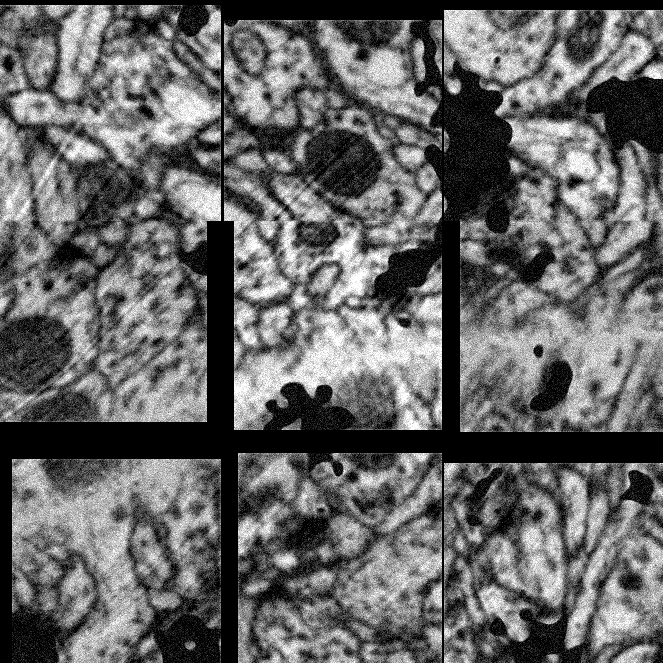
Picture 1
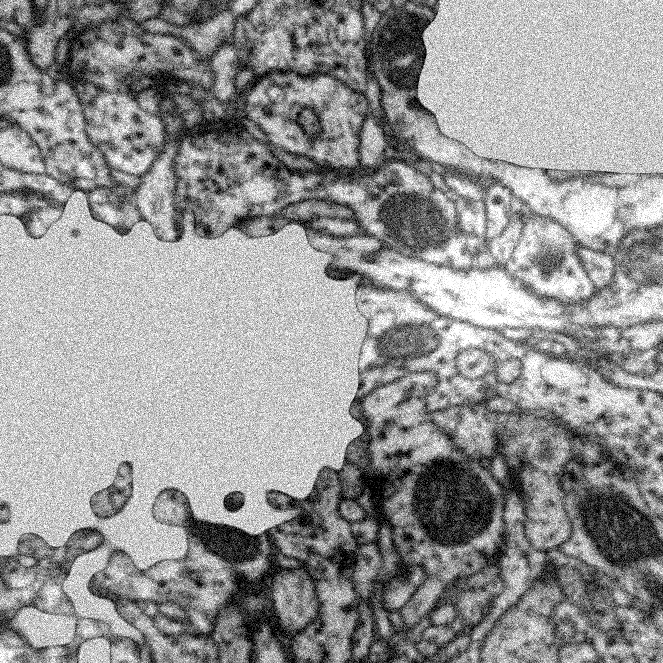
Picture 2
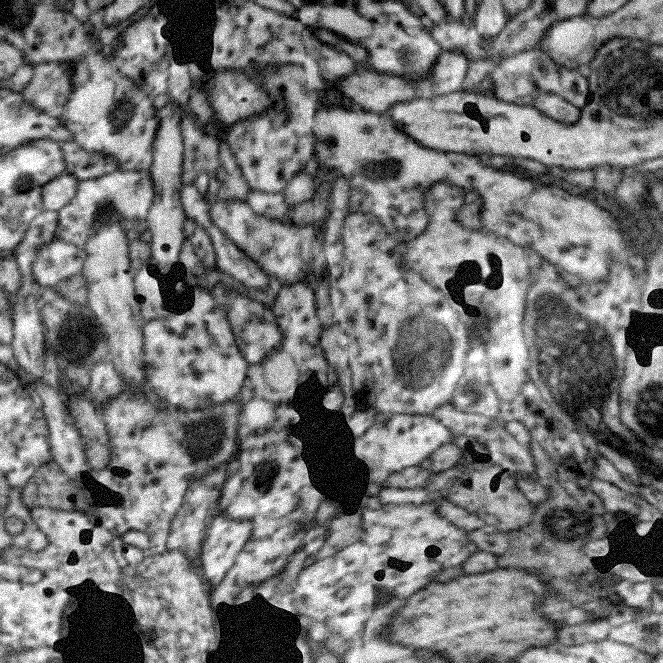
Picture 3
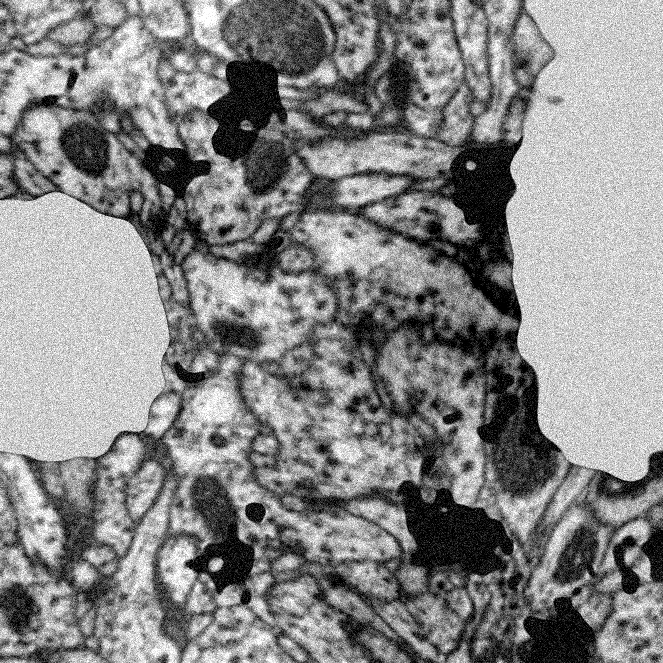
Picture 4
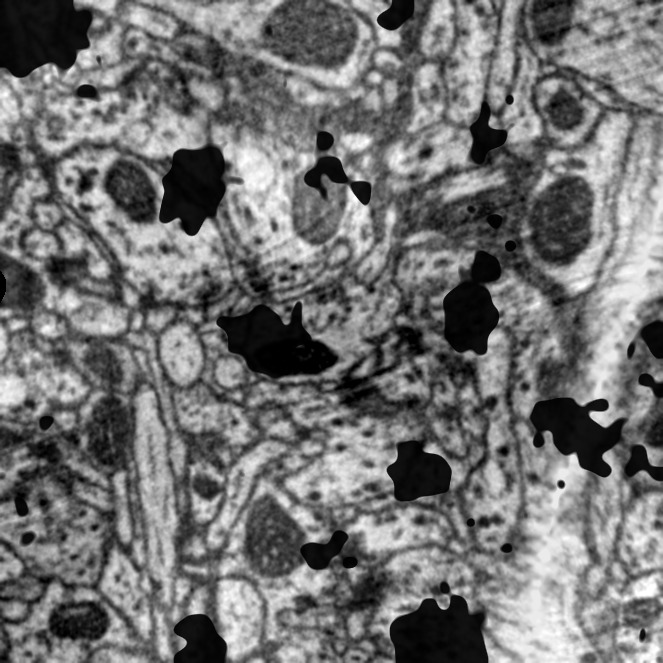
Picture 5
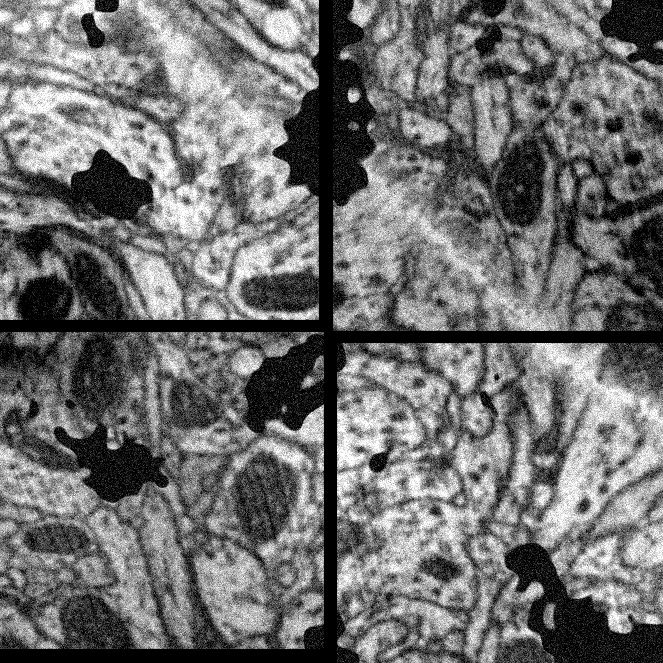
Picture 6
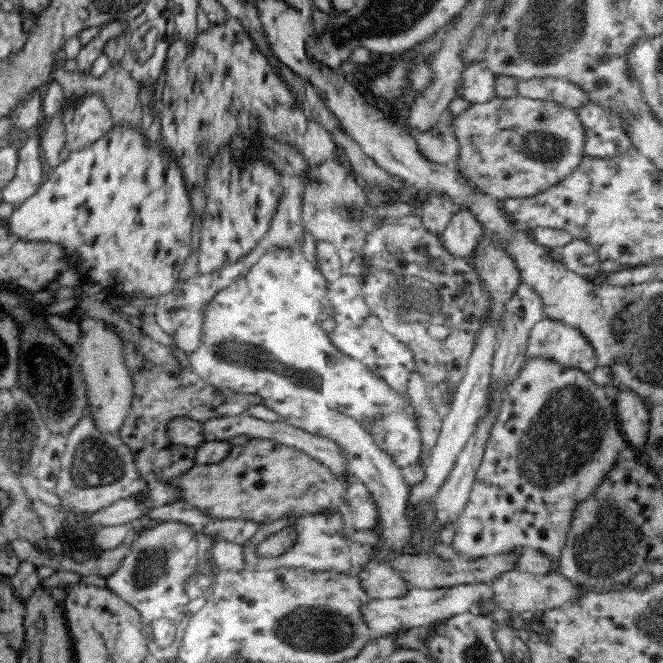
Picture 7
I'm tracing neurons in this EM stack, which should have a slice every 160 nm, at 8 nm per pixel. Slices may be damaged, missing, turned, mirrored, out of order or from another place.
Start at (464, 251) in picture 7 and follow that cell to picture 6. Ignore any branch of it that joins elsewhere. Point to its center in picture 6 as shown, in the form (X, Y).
(493, 123)

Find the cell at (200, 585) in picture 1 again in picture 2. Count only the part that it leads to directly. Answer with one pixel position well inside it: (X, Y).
(310, 531)

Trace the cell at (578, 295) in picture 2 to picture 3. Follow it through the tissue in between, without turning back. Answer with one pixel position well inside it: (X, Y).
(555, 107)

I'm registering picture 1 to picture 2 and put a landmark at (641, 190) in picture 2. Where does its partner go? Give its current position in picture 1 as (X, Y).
(598, 145)

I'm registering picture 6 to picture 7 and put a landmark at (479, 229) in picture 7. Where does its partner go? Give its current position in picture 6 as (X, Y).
(506, 164)

